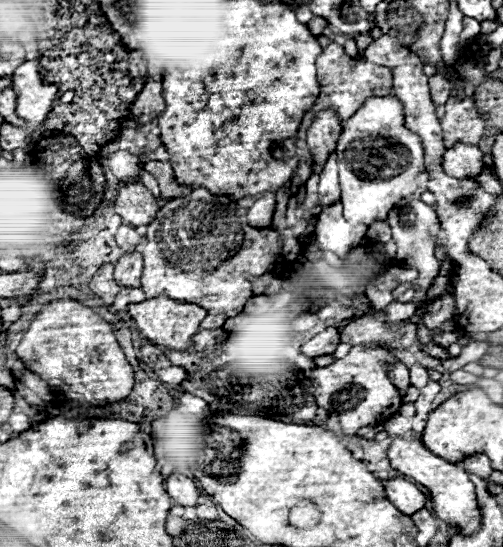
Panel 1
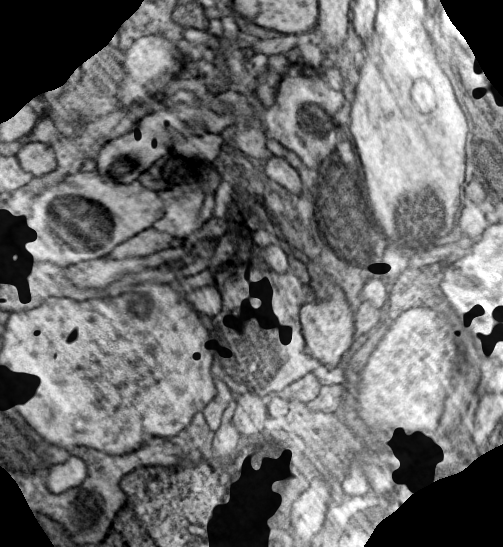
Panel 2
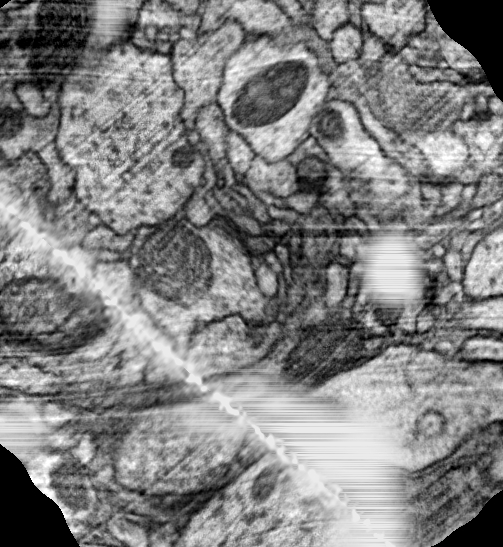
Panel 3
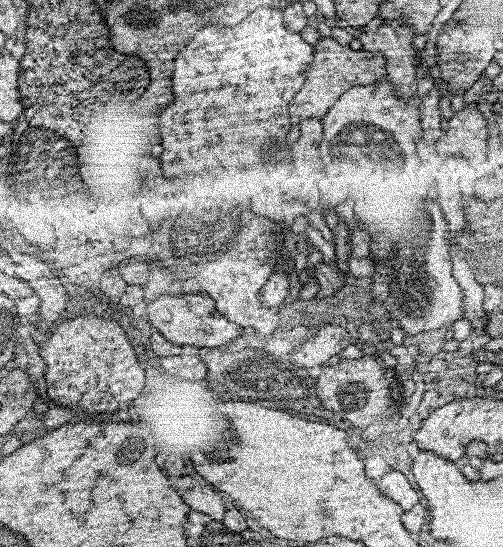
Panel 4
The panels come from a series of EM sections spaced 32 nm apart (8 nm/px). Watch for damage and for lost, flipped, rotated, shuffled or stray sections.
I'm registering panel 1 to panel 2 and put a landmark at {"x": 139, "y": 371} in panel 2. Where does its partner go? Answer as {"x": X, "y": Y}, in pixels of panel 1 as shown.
{"x": 227, "y": 121}

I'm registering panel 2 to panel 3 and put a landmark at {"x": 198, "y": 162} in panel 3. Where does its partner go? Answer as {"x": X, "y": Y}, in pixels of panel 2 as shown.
{"x": 149, "y": 285}

